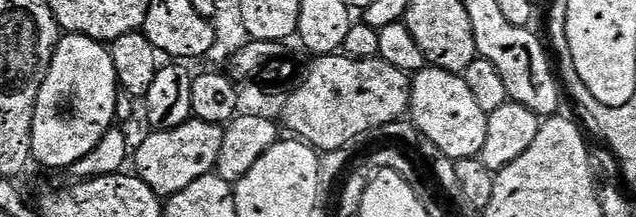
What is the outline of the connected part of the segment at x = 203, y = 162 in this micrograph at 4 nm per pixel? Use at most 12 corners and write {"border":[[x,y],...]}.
{"border":[[154,130],[137,176],[163,198],[217,169],[225,131]]}

